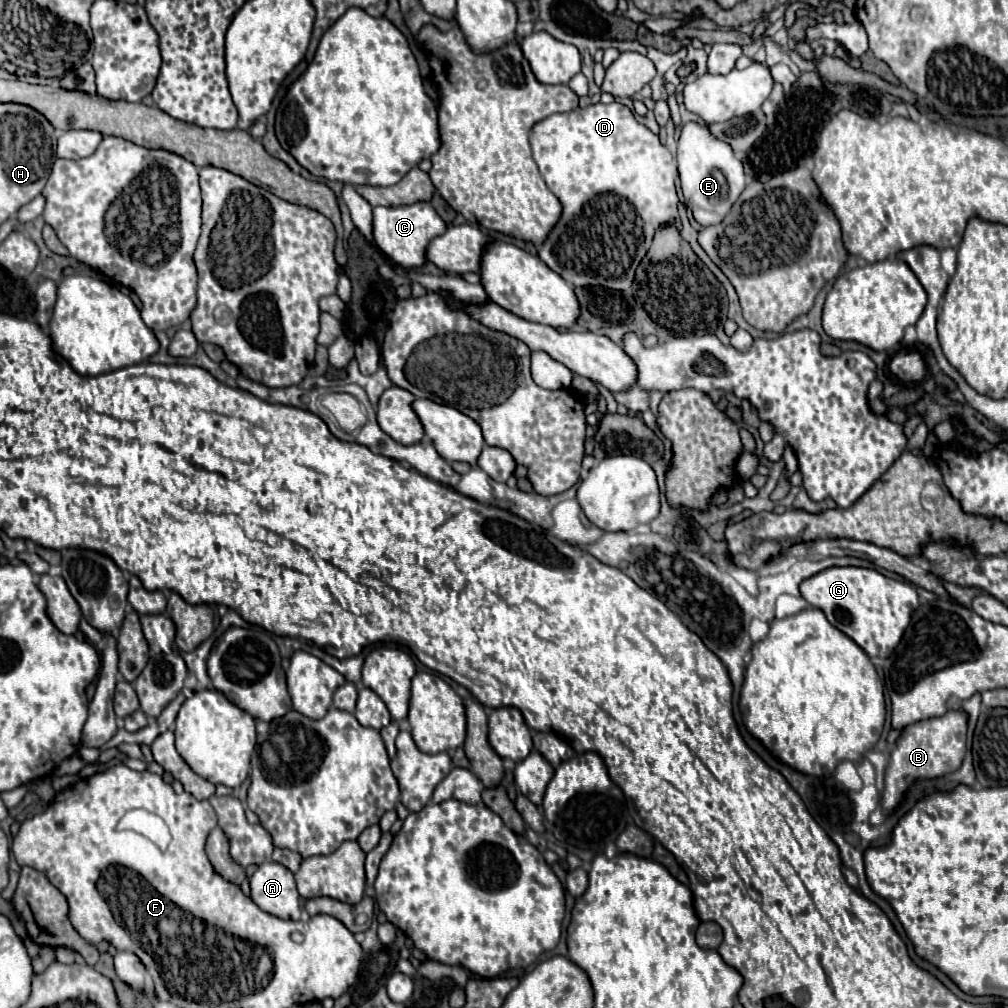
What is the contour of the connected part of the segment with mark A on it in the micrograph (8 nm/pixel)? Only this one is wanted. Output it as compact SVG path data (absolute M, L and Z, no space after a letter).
M273 861L261 863L249 881L251 899L263 911L279 919L301 919L301 897L287 867Z

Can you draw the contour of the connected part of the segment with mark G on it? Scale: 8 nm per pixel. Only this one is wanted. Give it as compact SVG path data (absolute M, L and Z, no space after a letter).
M833 567L801 583L803 599L825 613L827 621L851 637L869 657L885 659L899 645L919 597L915 587L863 567Z

